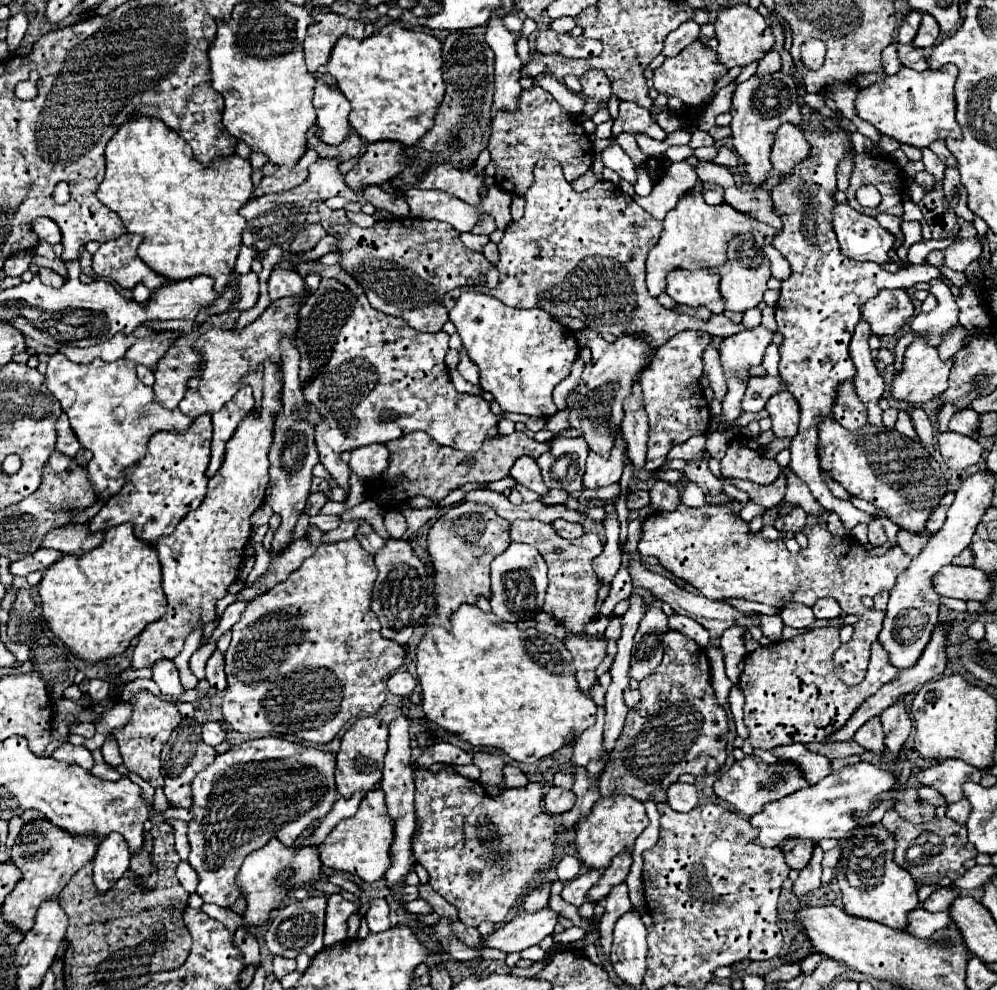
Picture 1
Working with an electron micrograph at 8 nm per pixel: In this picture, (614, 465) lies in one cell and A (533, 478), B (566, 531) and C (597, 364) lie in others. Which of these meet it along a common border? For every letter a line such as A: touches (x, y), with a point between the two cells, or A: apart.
A: apart
B: apart
C: touches (610, 451)

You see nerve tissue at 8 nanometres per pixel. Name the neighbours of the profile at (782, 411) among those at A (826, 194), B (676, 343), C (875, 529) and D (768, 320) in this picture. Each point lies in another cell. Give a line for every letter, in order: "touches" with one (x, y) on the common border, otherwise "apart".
A: touches (799, 411)
B: apart
C: apart
D: apart

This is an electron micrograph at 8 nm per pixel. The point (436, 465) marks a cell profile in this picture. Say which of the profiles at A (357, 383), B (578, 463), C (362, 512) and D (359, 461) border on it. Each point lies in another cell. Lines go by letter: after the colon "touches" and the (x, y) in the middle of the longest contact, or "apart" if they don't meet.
A: touches (442, 444)
B: touches (546, 451)
C: touches (375, 501)
D: touches (388, 460)

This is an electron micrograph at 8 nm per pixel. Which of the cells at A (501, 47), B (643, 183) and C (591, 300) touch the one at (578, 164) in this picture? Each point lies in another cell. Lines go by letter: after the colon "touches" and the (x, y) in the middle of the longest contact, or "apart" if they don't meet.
A: touches (510, 111)
B: apart
C: touches (544, 159)

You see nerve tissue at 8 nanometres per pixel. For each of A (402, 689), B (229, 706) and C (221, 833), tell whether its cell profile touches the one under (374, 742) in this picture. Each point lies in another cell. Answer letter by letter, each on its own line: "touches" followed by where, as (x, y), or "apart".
A: apart
B: touches (366, 714)
C: touches (334, 775)

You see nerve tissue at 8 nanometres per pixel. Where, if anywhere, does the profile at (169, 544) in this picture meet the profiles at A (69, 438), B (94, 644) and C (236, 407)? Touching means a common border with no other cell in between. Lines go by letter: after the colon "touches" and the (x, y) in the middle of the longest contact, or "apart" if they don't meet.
A: apart
B: touches (162, 590)
C: touches (228, 439)

